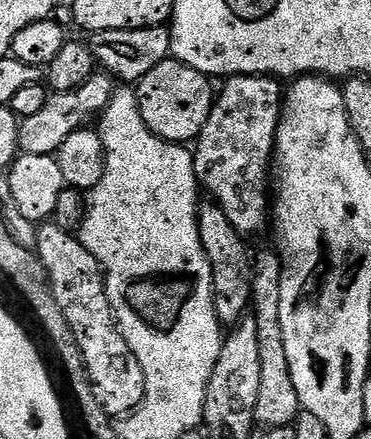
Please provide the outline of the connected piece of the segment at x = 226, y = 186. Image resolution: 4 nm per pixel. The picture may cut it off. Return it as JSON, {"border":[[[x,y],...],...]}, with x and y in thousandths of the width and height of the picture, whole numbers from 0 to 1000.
{"border":[[[623,173],[598,191],[596,212],[571,230],[558,287],[526,321],[520,376],[534,421],[574,444],[566,449],[612,487],[623,515],[674,533],[730,501],[730,376],[763,191],[730,173]]]}

